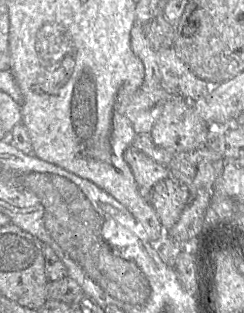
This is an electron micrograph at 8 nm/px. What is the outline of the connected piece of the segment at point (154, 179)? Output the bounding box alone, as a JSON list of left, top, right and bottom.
[123,145,170,202]

